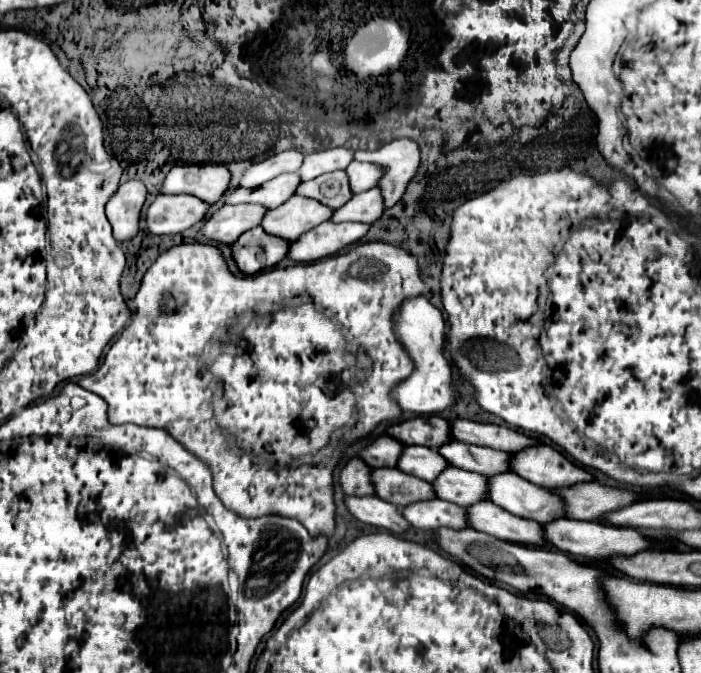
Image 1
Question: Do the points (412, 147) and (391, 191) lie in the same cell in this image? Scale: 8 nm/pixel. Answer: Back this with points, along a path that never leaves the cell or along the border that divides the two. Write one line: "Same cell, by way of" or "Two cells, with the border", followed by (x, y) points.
Same cell, by way of (388, 184)

